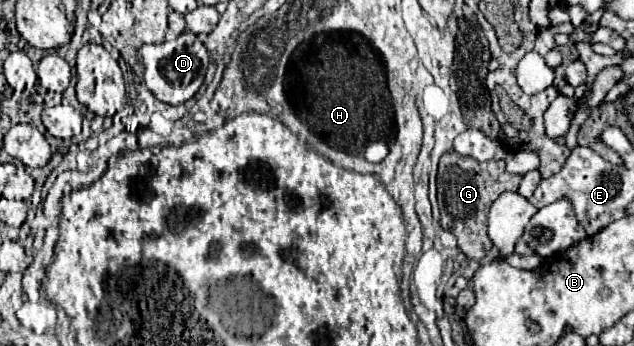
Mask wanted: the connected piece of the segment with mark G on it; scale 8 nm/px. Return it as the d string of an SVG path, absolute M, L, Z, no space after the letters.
M448 152L440 158L438 168L438 202L444 210L444 214L450 216L450 230L458 238L458 248L474 260L482 260L490 248L492 240L488 238L486 230L486 214L490 212L490 204L506 192L518 192L518 186L522 182L520 174L510 174L506 170L504 160L490 160L490 162L478 162L470 156L460 156L456 152Z

